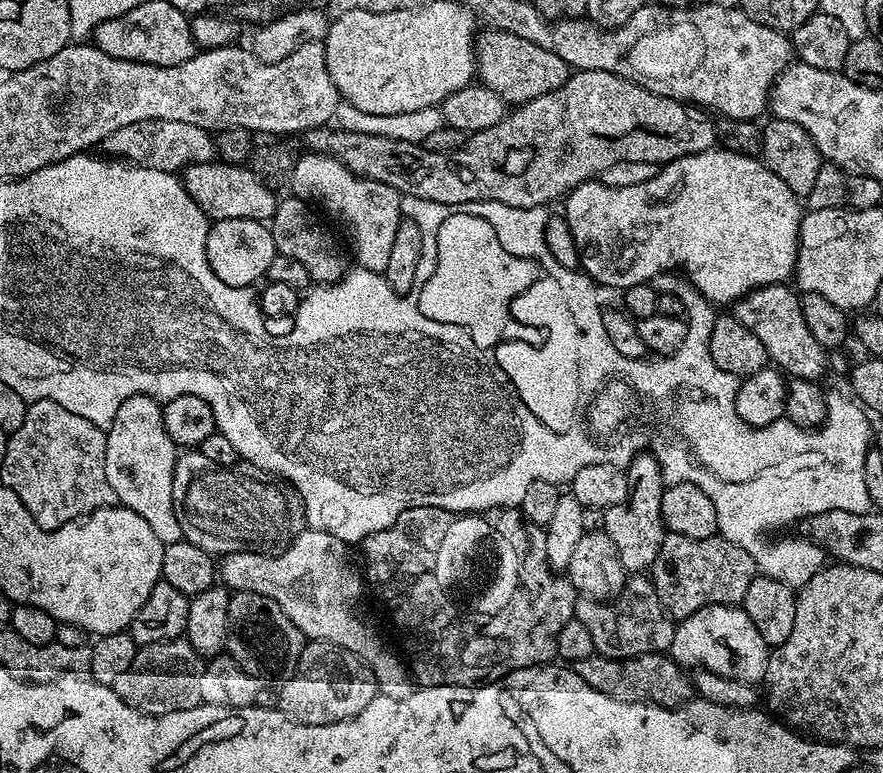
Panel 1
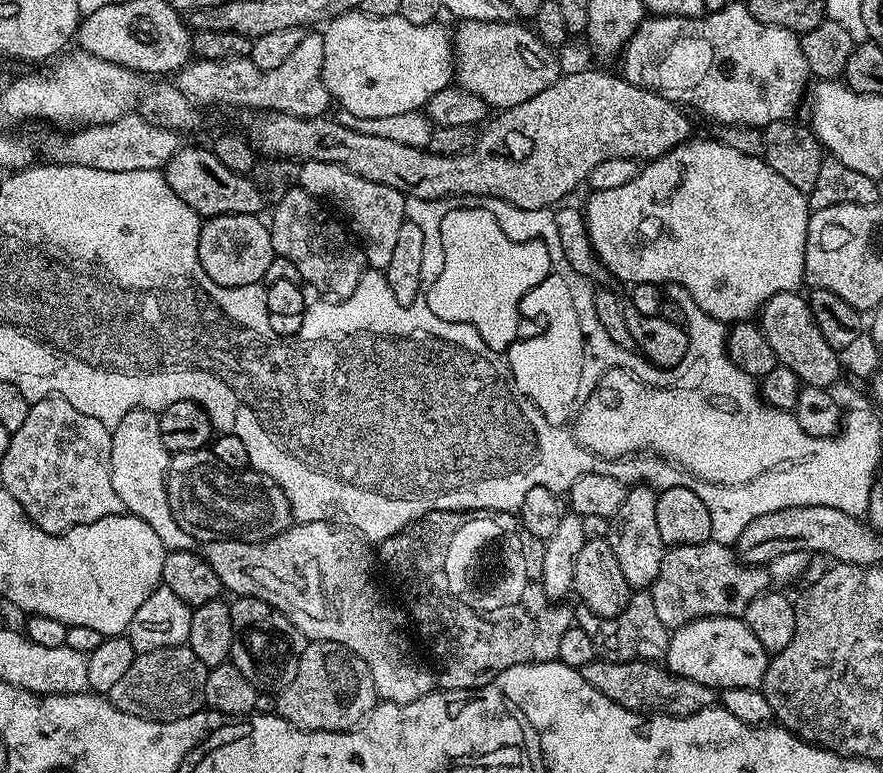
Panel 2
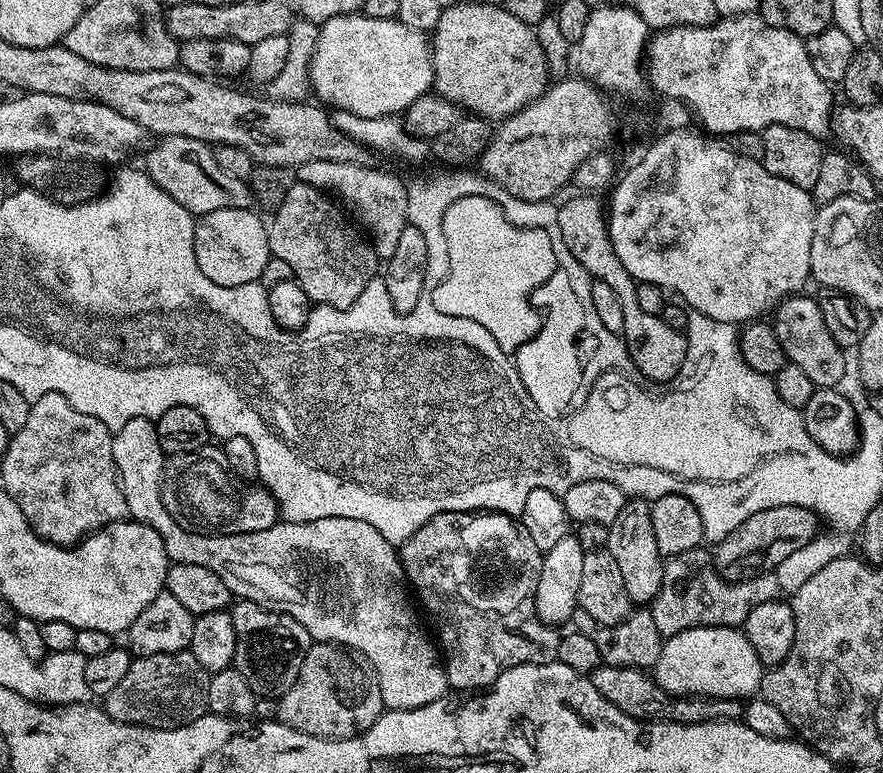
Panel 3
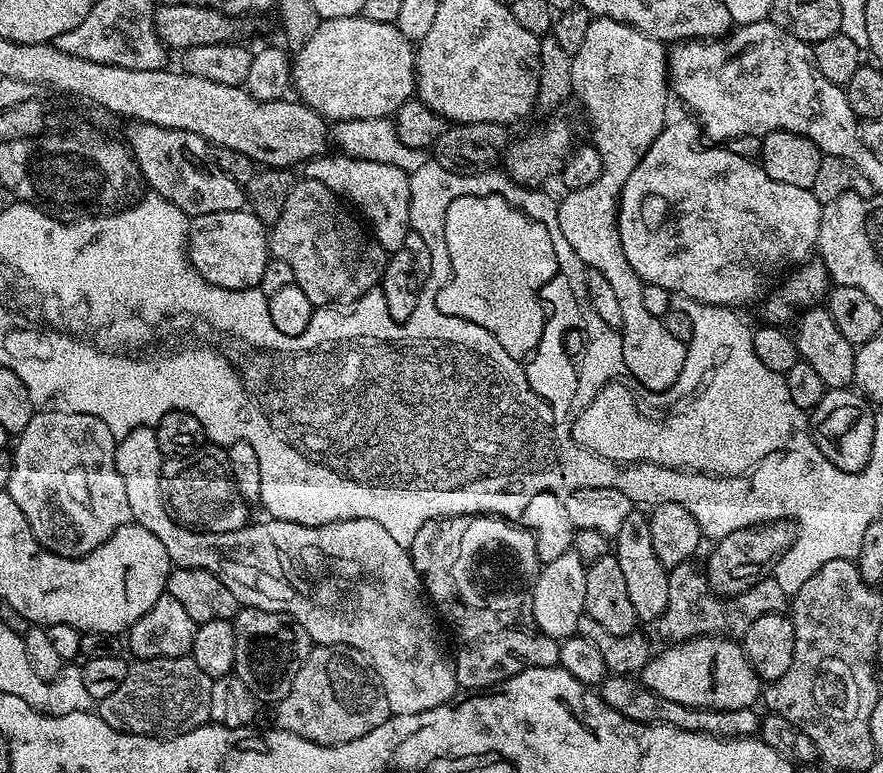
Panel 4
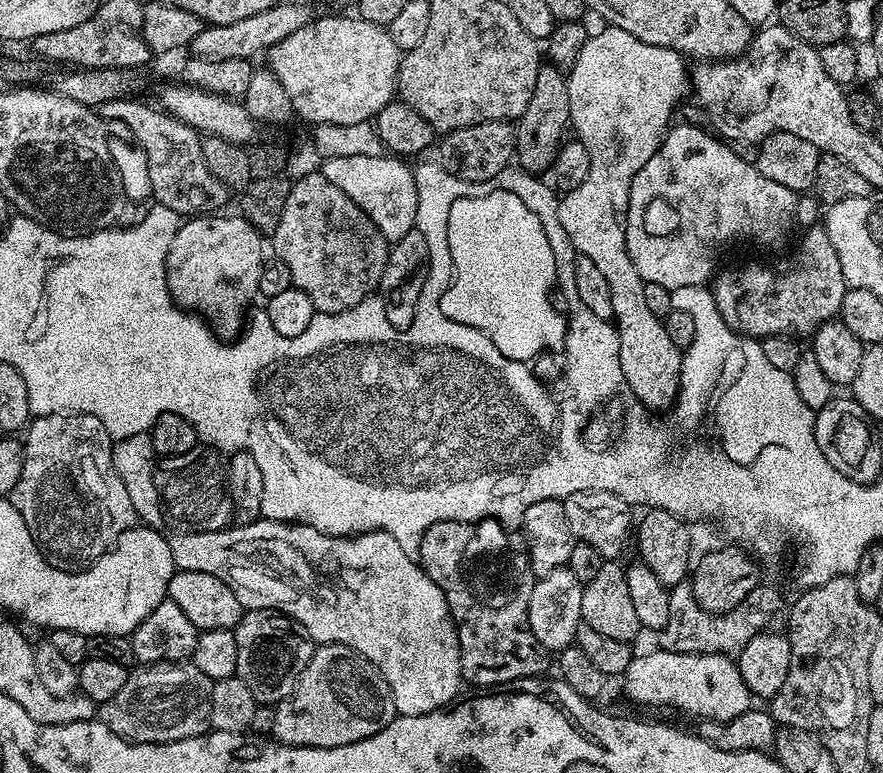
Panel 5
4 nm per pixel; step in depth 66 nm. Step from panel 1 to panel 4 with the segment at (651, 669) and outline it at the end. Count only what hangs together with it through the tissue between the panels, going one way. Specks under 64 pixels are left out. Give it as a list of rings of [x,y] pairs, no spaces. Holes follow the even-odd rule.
[[[609,675],[603,684],[599,685],[598,694],[618,714],[630,718],[634,722],[643,724],[665,724],[674,726],[678,730],[686,730],[694,734],[706,734],[714,738],[742,738],[759,733],[761,717],[756,716],[756,708],[748,707],[742,710],[710,710],[709,708],[695,708],[682,706],[682,702],[670,702],[670,698],[662,698],[645,688],[639,679],[632,676]]]

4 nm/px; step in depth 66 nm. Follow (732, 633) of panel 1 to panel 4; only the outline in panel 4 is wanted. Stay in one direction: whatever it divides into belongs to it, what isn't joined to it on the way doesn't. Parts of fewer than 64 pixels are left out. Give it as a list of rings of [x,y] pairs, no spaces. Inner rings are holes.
[[[696,636],[692,640],[684,640],[681,644],[665,647],[664,656],[653,655],[642,673],[645,688],[662,698],[670,698],[670,702],[682,702],[682,706],[709,708],[710,710],[742,710],[755,705],[762,696],[762,681],[750,666],[743,647],[732,638],[718,636]]]

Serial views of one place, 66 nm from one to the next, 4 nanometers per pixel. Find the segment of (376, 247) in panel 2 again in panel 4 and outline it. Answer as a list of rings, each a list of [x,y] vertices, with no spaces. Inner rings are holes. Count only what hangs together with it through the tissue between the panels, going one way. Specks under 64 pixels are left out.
[[[343,154],[332,155],[316,156],[313,160],[307,161],[302,168],[302,171],[304,171],[303,175],[307,179],[322,182],[322,186],[326,186],[330,191],[335,192],[337,196],[347,201],[366,221],[371,235],[383,246],[385,252],[390,254],[394,250],[398,250],[398,246],[402,246],[402,242],[406,242],[406,234],[414,224],[414,214],[410,210],[409,173],[398,170],[398,166],[386,166],[386,162],[370,162],[369,160],[345,156]]]

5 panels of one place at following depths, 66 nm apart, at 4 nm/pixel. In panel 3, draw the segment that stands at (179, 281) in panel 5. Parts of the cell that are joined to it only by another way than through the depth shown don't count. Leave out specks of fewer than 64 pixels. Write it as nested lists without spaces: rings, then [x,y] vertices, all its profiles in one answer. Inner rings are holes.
[[[251,207],[210,210],[196,220],[194,254],[202,274],[210,282],[219,284],[245,284],[257,282],[266,262],[273,257],[268,241],[268,224],[260,221],[261,213]]]

